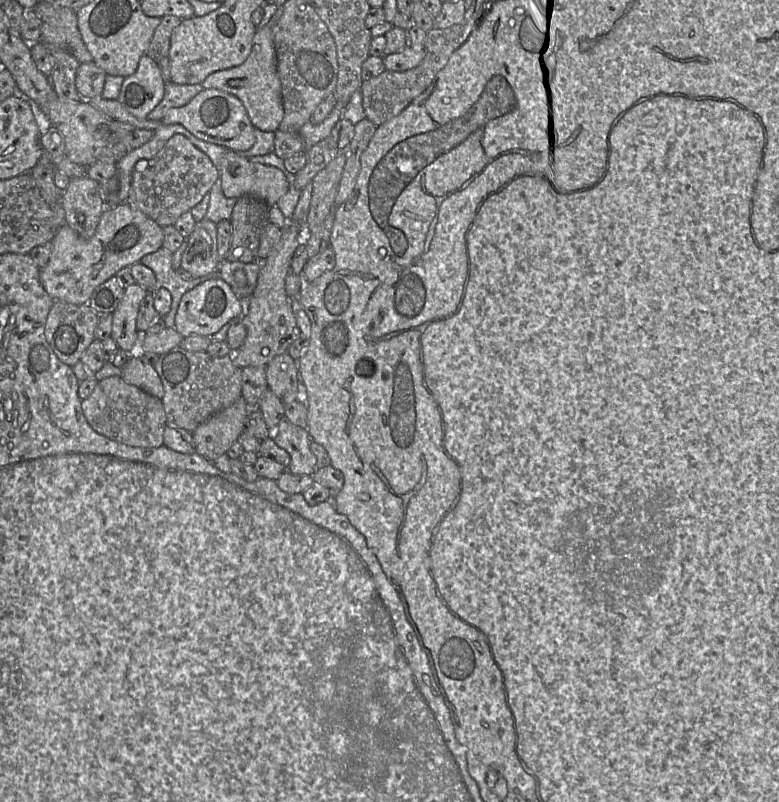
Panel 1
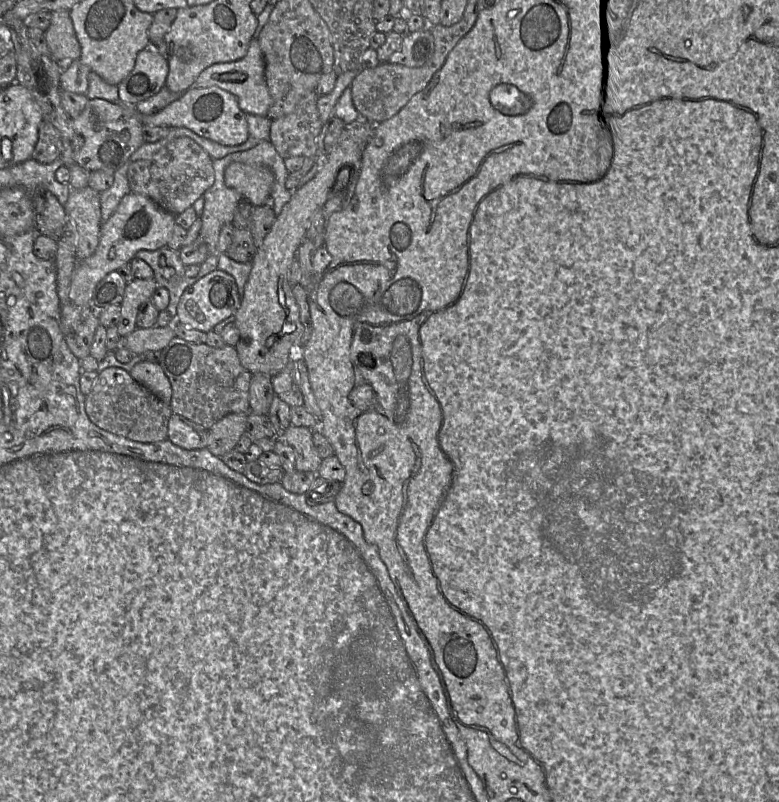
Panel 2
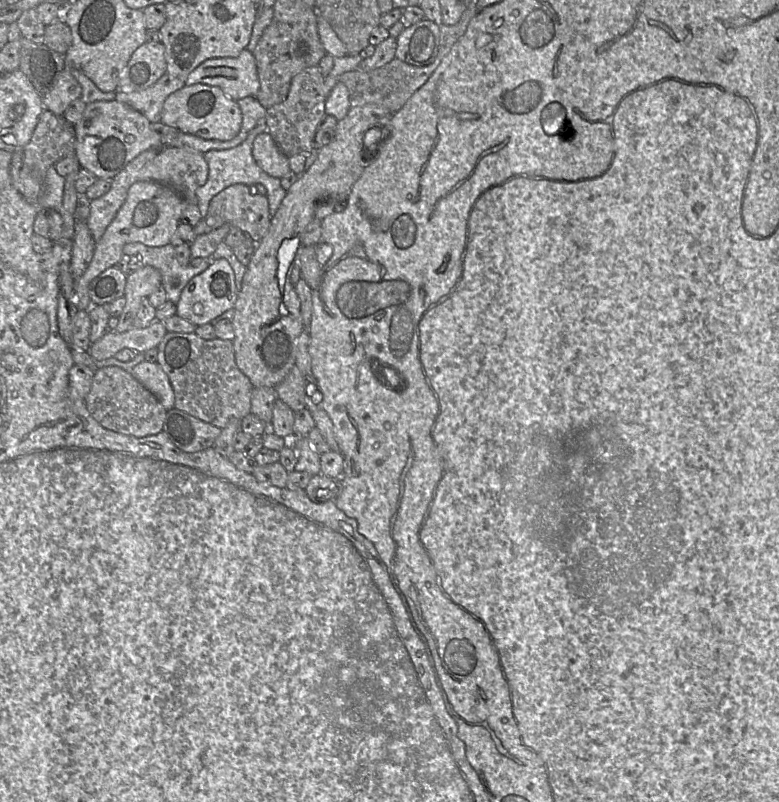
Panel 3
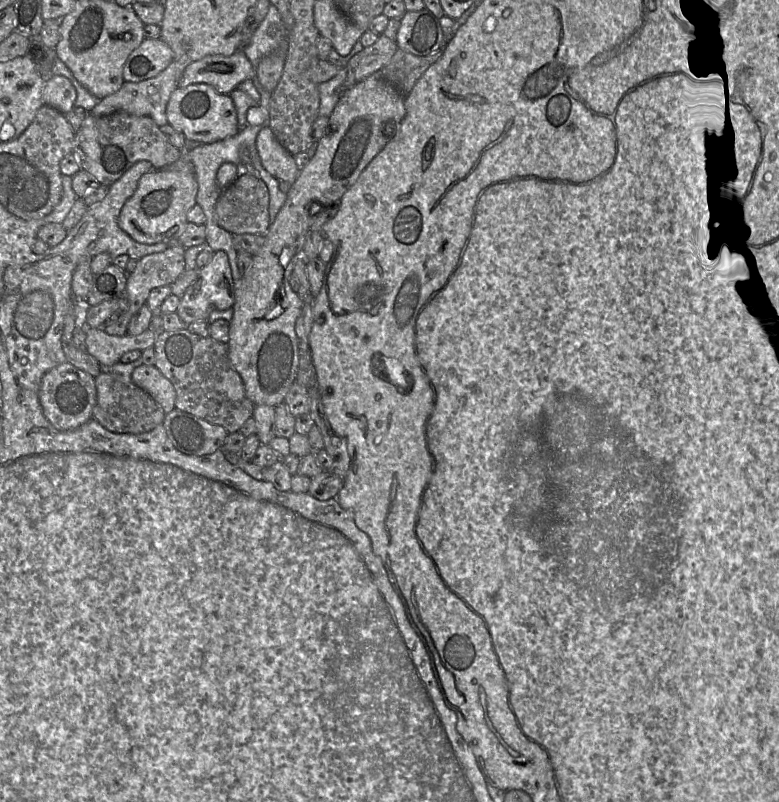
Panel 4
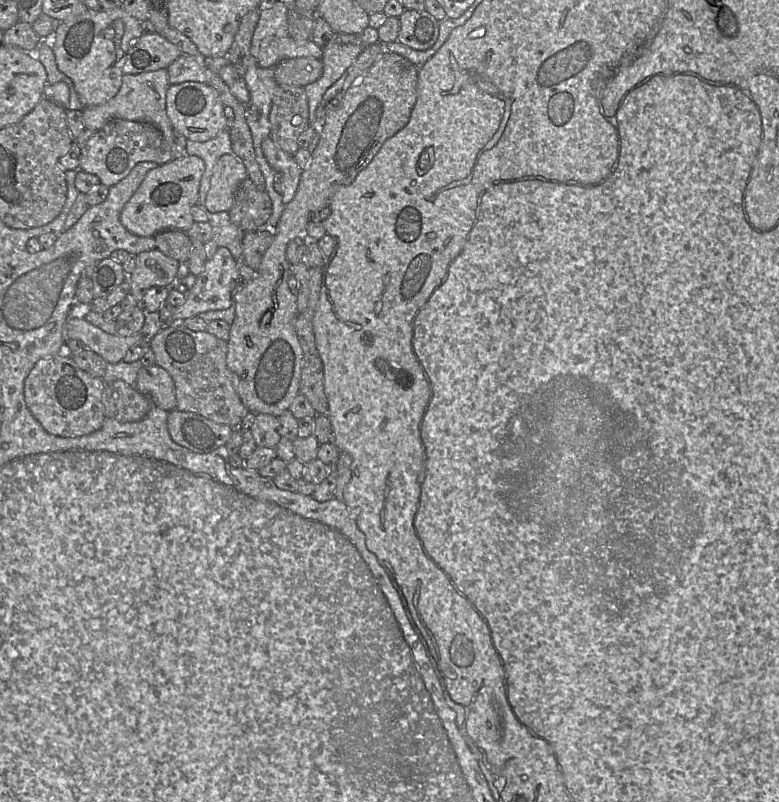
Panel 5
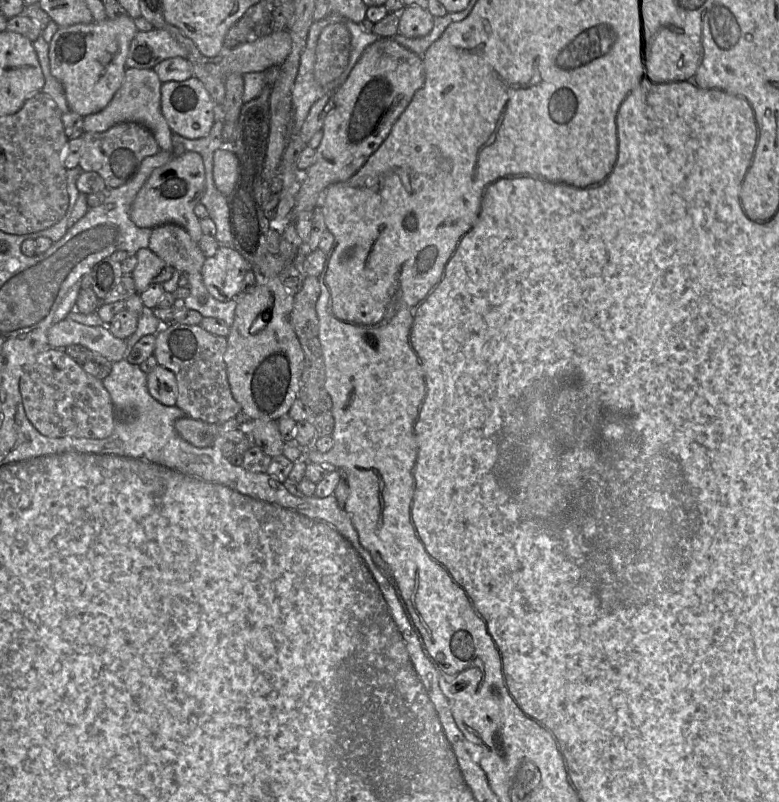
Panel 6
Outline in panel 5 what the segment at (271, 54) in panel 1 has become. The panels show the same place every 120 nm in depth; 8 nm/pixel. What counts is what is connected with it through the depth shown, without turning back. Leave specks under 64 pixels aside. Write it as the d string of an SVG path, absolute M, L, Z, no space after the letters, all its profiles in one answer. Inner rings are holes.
M183 54L167 67L168 80L171 85L184 82L210 84L211 74L219 73L225 65L230 64L225 58L205 58L203 55Z

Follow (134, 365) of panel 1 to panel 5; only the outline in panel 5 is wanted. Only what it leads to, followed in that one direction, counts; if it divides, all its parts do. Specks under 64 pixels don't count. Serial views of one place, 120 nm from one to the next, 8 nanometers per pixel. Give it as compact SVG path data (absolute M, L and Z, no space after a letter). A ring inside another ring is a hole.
M142 366L138 372L136 389L147 396L151 405L156 405L167 412L176 408L174 380L160 366Z

